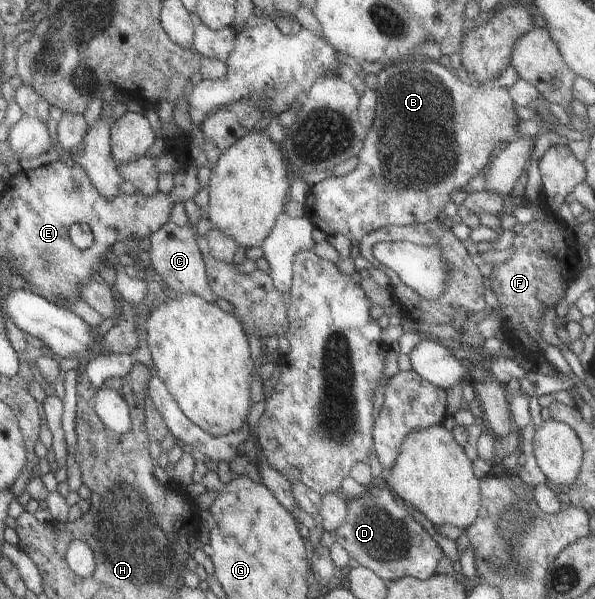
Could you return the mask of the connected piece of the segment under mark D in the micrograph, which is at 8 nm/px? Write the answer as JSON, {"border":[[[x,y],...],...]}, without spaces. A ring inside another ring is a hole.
{"border":[[[383,482],[374,483],[362,495],[347,501],[348,514],[336,529],[336,542],[340,543],[361,566],[369,568],[387,583],[411,576],[420,580],[429,579],[444,556],[435,537],[425,530],[407,511],[407,504]],[[374,484],[379,488],[373,495]]]}

